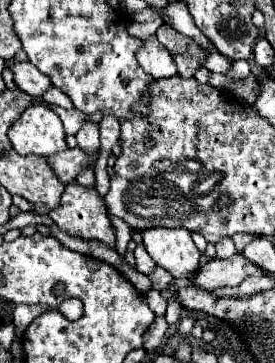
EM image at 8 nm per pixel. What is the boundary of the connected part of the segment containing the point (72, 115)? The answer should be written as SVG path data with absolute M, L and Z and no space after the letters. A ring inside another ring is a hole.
M44 101L43 103L46 106L51 107L51 109L58 114L58 116L62 120L67 135L76 135L78 131L81 129L82 123L85 121L92 121L94 123L98 123L104 117L104 115L100 111L88 116L75 108L71 110L66 110L45 103Z

